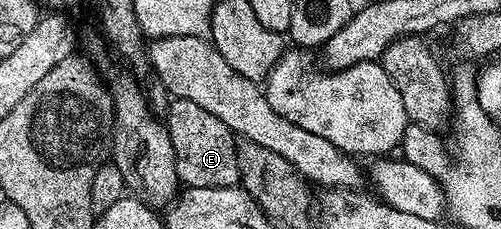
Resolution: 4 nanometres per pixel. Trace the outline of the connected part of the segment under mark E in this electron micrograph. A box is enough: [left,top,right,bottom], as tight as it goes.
[163,97,241,188]

